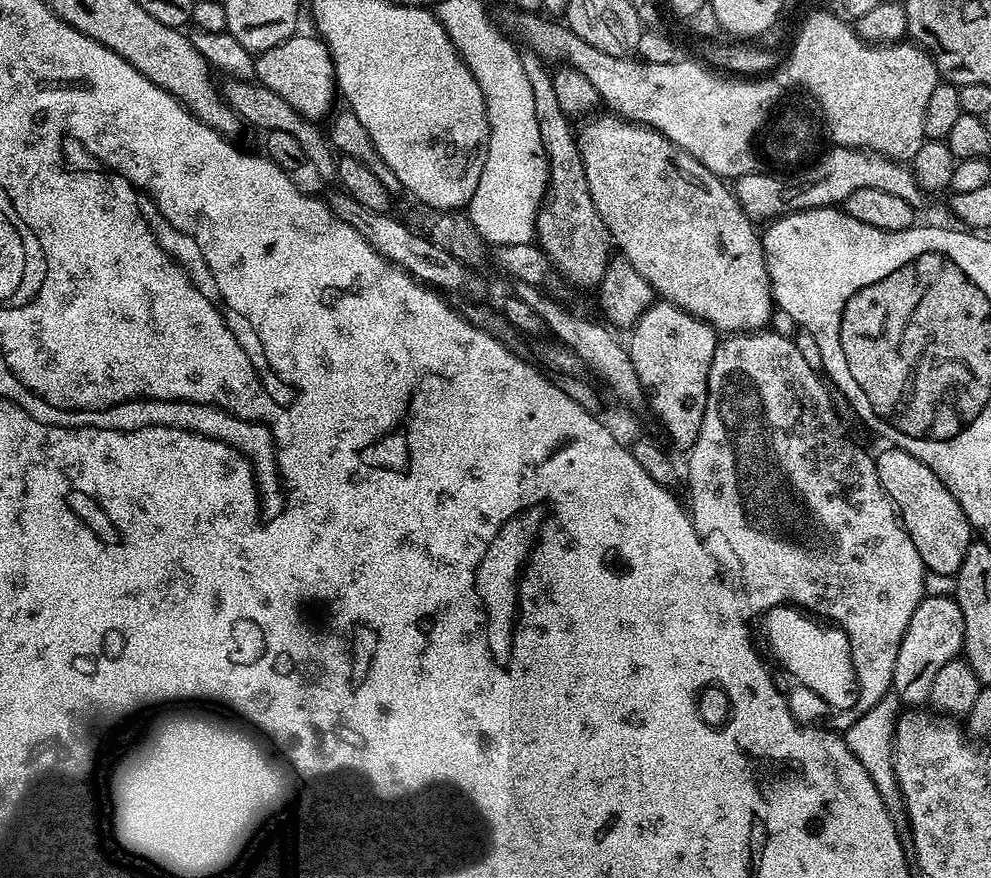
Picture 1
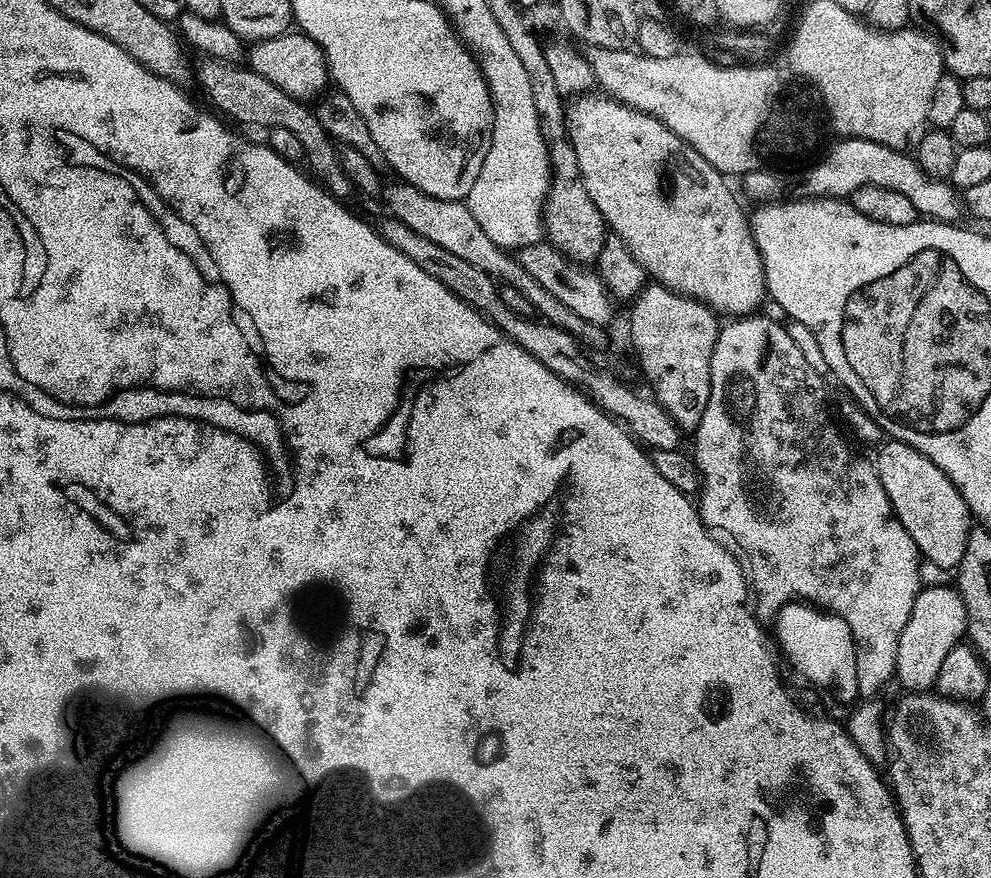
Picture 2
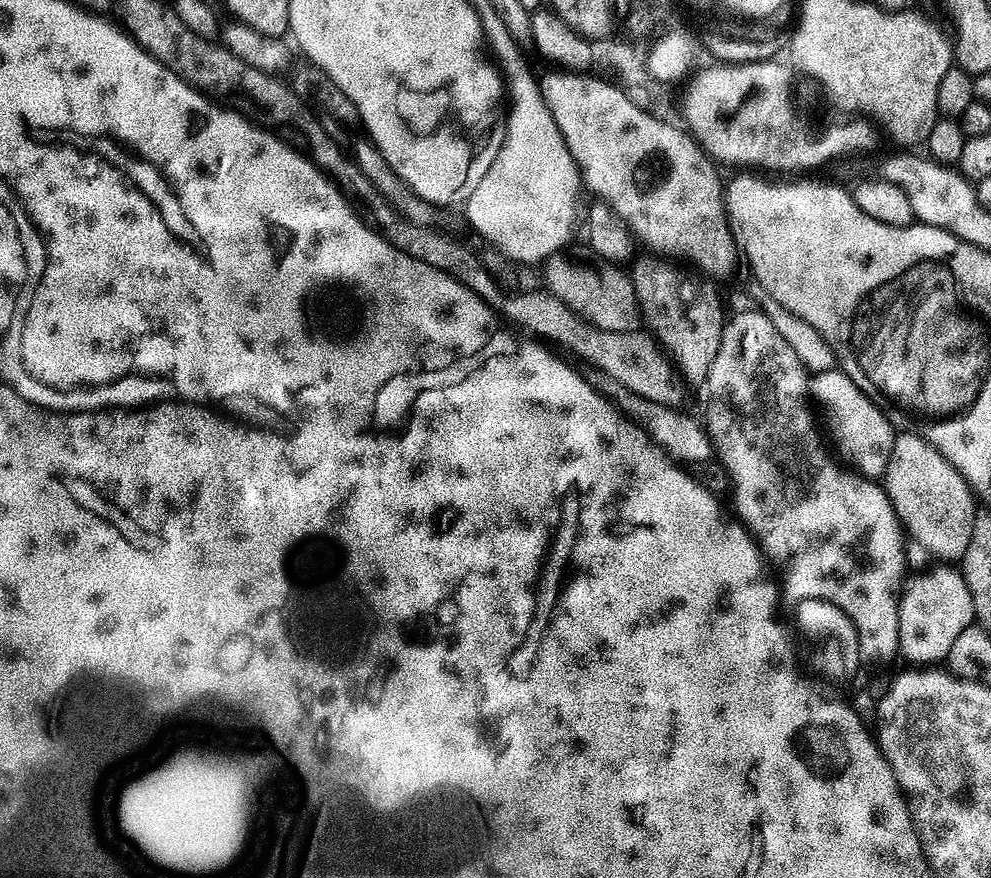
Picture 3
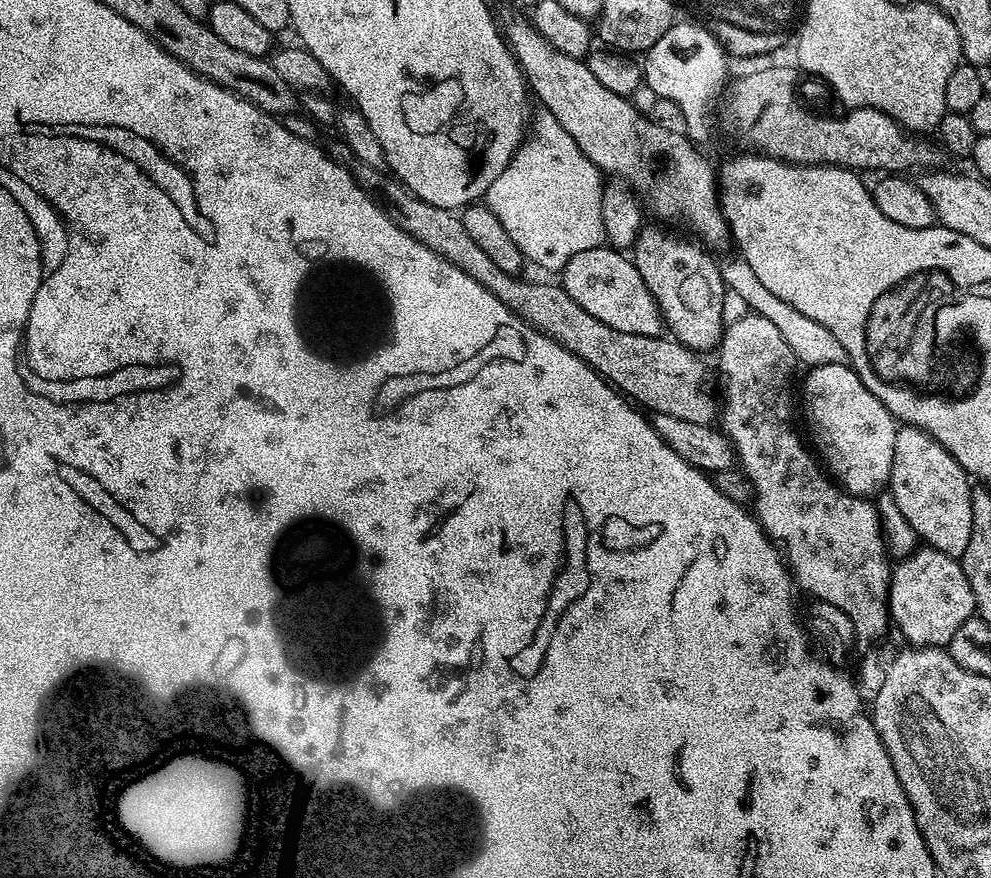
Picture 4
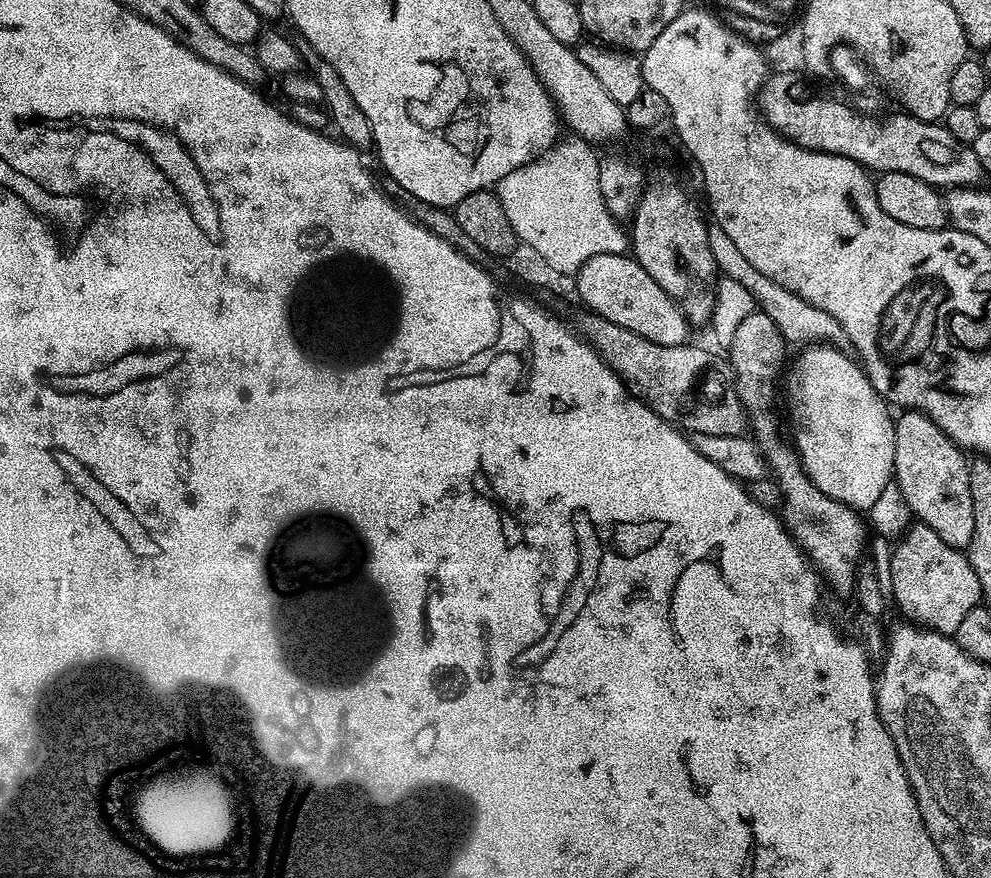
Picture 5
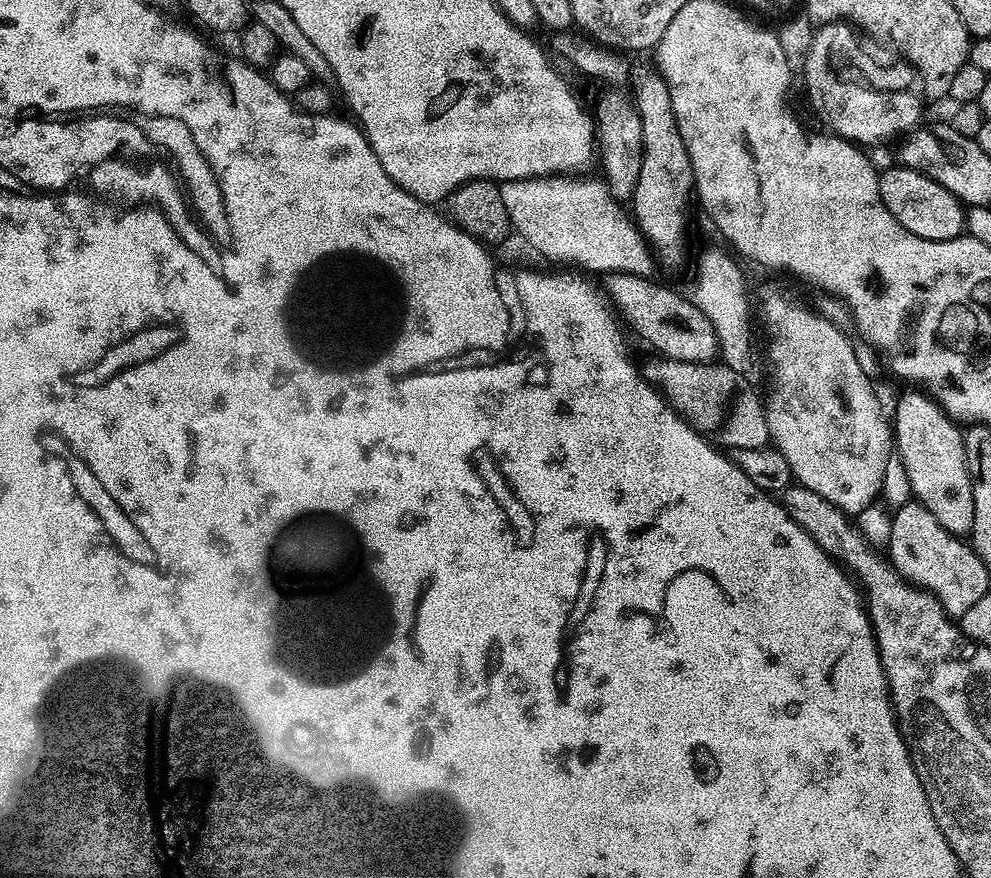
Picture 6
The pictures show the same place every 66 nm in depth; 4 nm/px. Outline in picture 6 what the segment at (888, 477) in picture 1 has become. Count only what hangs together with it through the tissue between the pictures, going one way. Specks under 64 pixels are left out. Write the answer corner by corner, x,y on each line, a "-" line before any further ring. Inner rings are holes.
908,390
900,396
896,404
896,420
894,416
894,452
900,457
910,480
910,490
915,503
920,504
950,534
961,538
967,537
974,526
974,490
970,490
970,474
966,466
966,450
964,449
964,433
961,425
949,416
931,396
920,390

